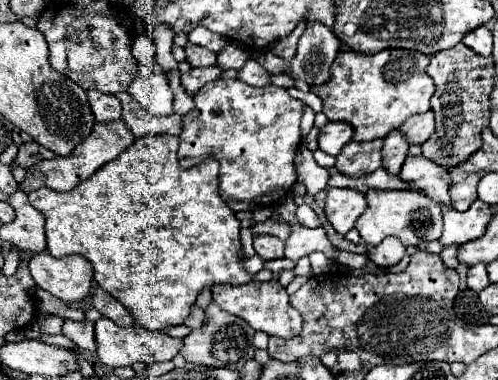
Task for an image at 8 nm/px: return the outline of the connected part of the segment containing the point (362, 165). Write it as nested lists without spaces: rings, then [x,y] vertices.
[[[383,139],[375,141],[349,141],[337,155],[337,171],[345,175],[373,173],[381,167],[381,147]]]

